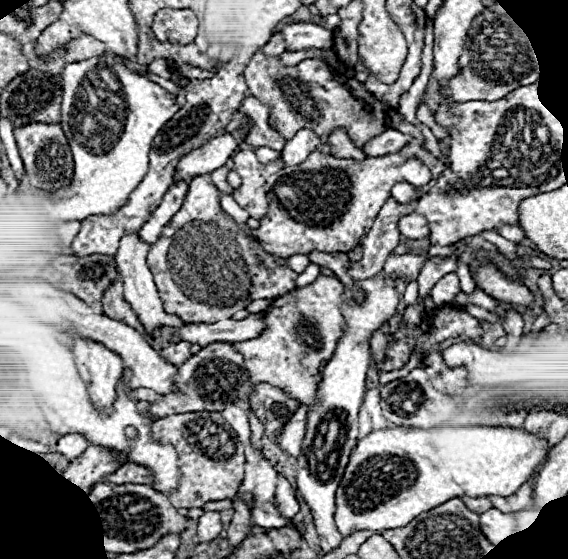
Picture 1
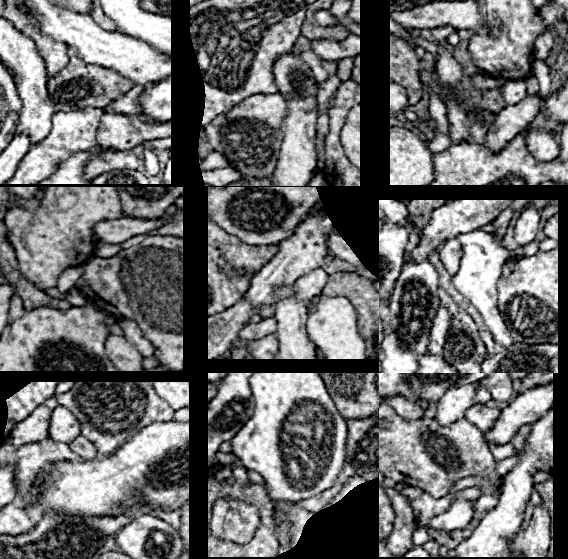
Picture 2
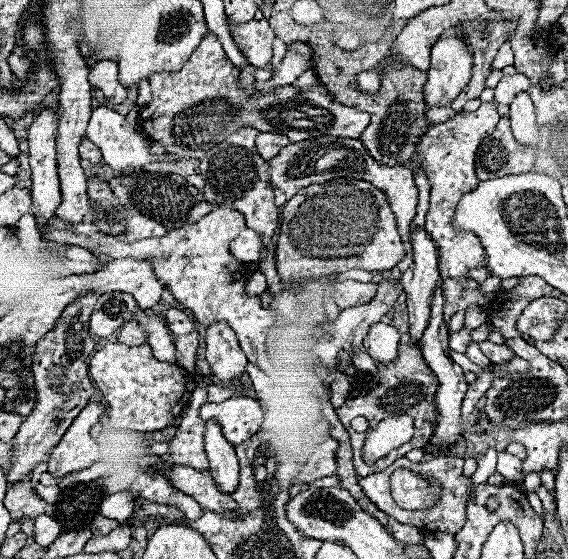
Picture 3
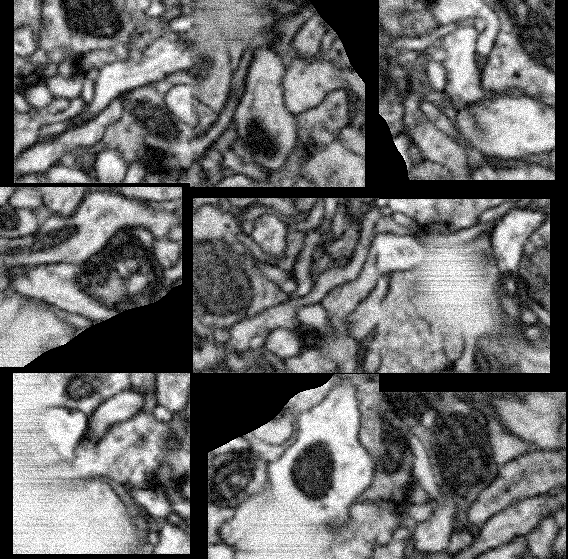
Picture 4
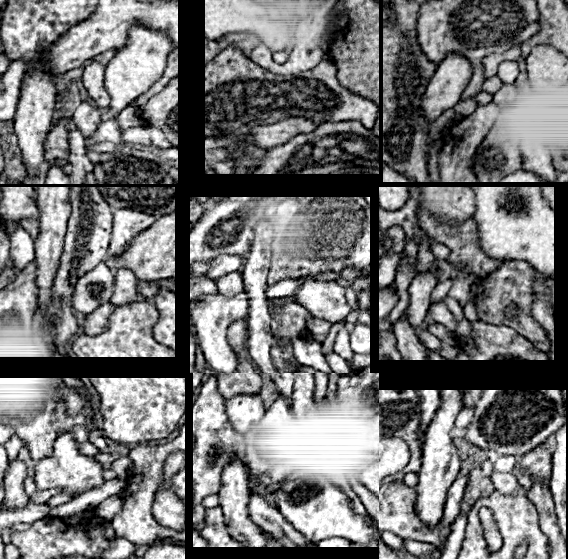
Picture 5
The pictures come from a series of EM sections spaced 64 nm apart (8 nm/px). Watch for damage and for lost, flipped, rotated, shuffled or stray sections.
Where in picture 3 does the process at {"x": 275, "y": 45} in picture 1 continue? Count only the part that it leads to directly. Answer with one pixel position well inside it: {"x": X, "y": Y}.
{"x": 461, "y": 359}

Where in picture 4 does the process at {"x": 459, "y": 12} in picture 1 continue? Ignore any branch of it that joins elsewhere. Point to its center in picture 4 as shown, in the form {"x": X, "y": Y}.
{"x": 267, "y": 128}

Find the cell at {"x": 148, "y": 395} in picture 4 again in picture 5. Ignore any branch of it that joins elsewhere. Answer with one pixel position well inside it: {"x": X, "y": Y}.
{"x": 271, "y": 520}

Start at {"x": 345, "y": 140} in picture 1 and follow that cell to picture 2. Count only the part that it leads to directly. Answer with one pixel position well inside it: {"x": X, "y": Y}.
{"x": 408, "y": 410}

